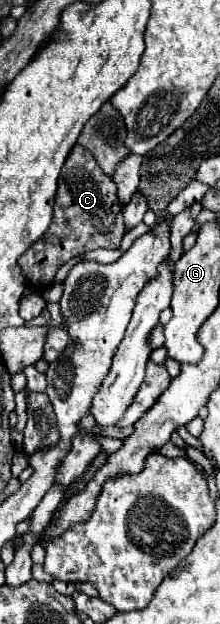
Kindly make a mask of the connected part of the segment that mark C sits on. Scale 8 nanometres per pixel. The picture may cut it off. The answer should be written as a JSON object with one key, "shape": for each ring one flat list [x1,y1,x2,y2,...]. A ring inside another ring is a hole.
{"shape":[[75,144,59,176,53,220,47,232,37,242,33,242,19,258,19,266,29,286,49,286,61,264,89,250,97,248,115,250,121,246,123,236,125,226,115,182,109,176,105,176,105,172,101,172,99,164,85,148]]}

